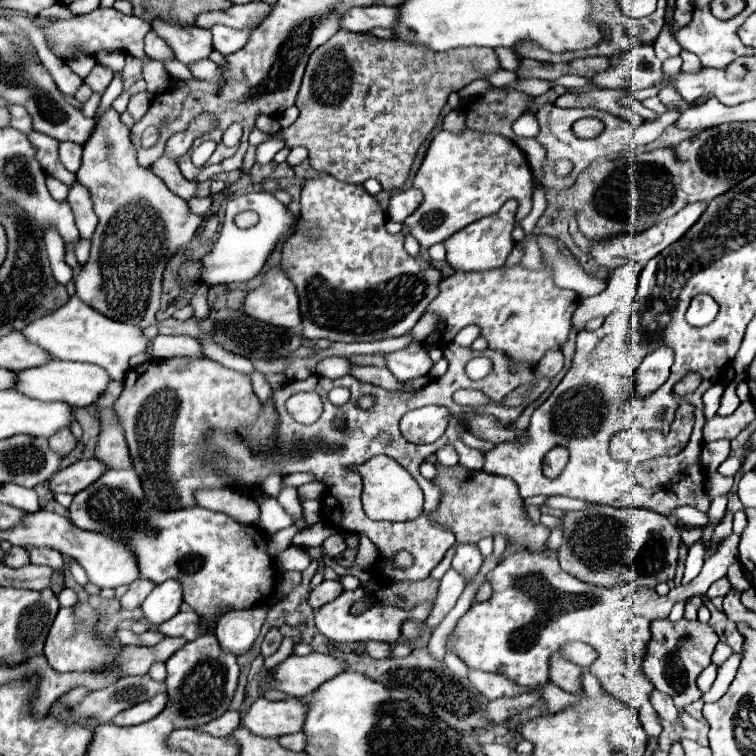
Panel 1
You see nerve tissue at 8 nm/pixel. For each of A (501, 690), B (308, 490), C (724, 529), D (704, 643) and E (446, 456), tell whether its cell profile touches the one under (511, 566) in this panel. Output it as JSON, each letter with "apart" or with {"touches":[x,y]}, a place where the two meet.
{"A":{"touches":[502,674]},"B":"apart","C":{"touches":[719,548]},"D":{"touches":[646,651]},"E":"apart"}

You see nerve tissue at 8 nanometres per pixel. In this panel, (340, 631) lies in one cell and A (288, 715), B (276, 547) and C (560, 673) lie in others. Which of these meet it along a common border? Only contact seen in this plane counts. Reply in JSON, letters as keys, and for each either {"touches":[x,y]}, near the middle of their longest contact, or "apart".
{"A":"apart","B":"apart","C":"apart"}

